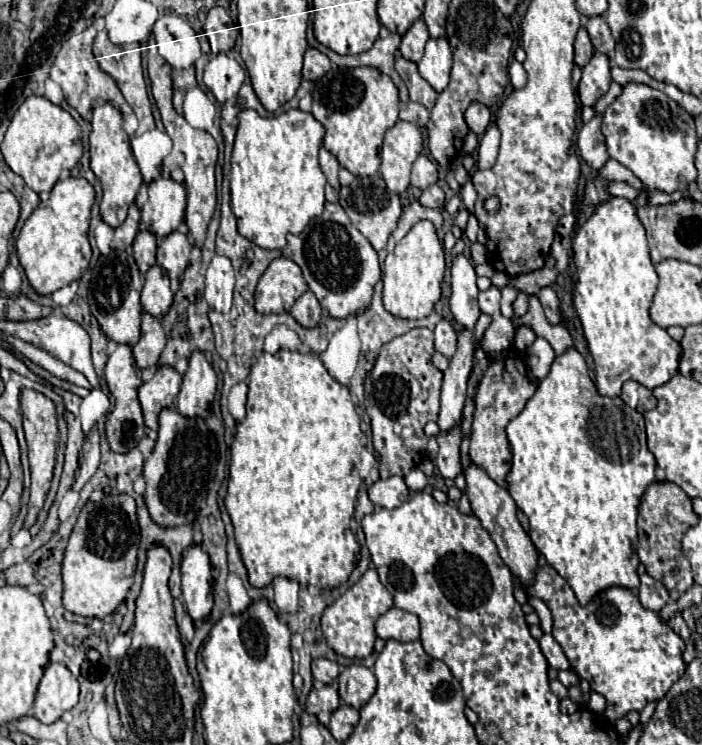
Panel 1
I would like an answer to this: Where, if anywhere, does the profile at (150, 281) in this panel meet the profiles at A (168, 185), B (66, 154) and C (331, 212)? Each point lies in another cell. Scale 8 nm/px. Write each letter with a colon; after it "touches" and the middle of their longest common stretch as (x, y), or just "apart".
A: apart
B: apart
C: apart

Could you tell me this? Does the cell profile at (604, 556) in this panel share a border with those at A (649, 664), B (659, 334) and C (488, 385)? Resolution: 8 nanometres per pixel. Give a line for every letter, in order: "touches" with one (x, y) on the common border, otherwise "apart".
A: touches (573, 590)
B: touches (603, 395)
C: touches (507, 434)

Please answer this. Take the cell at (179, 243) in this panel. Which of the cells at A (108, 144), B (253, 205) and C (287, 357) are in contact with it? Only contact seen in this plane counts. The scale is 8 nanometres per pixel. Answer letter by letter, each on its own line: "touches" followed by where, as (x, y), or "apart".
A: apart
B: apart
C: apart

